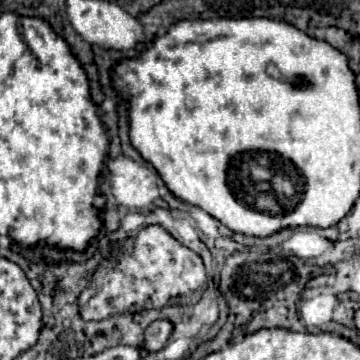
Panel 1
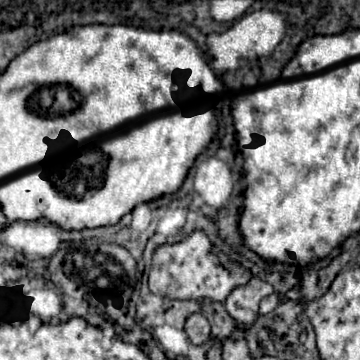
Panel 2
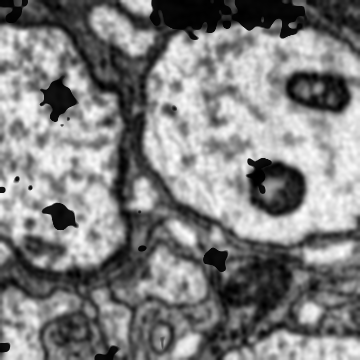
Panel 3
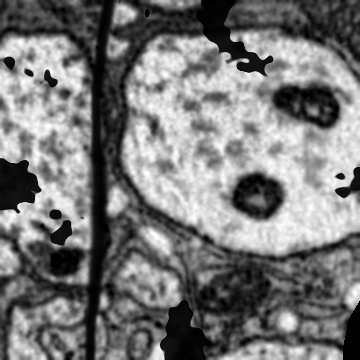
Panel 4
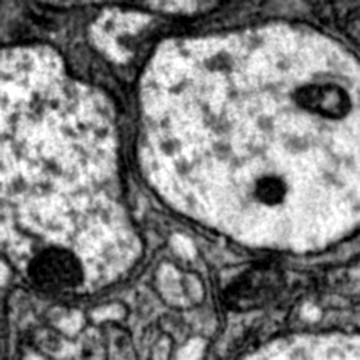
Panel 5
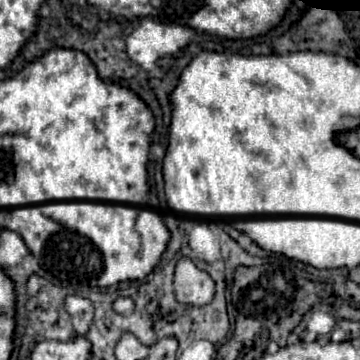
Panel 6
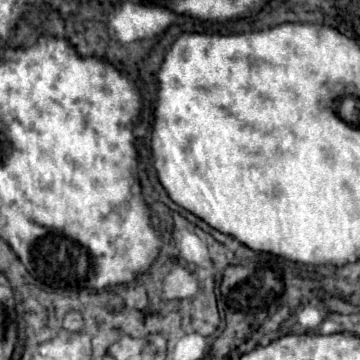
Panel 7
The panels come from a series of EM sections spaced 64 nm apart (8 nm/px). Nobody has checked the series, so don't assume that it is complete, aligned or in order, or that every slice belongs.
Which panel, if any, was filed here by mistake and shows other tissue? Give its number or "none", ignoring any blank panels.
none

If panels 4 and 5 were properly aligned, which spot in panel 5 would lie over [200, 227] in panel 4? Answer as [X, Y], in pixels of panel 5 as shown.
[220, 225]

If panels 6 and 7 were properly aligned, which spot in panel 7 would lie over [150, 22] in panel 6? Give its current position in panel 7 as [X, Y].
[130, 2]

